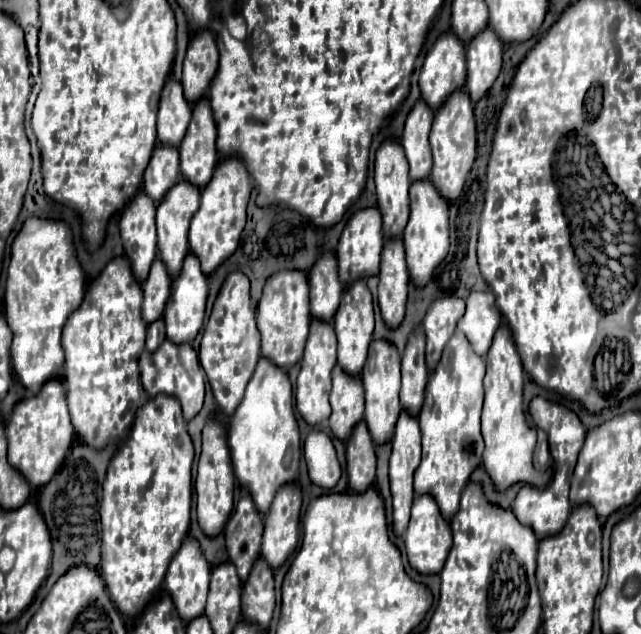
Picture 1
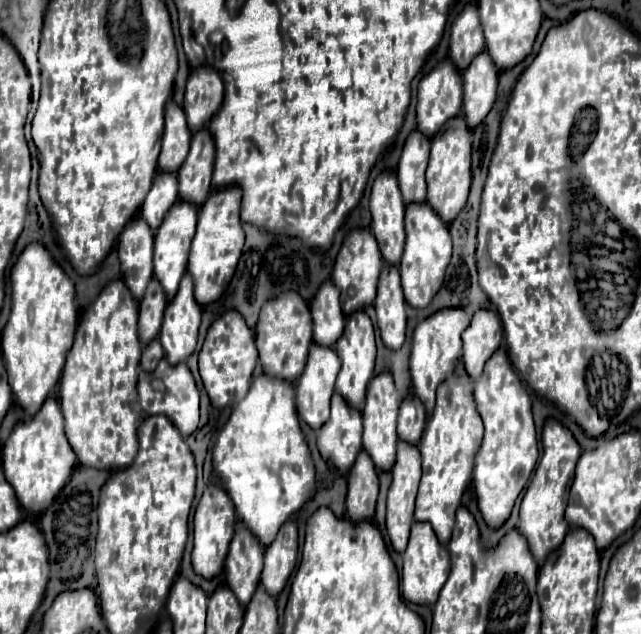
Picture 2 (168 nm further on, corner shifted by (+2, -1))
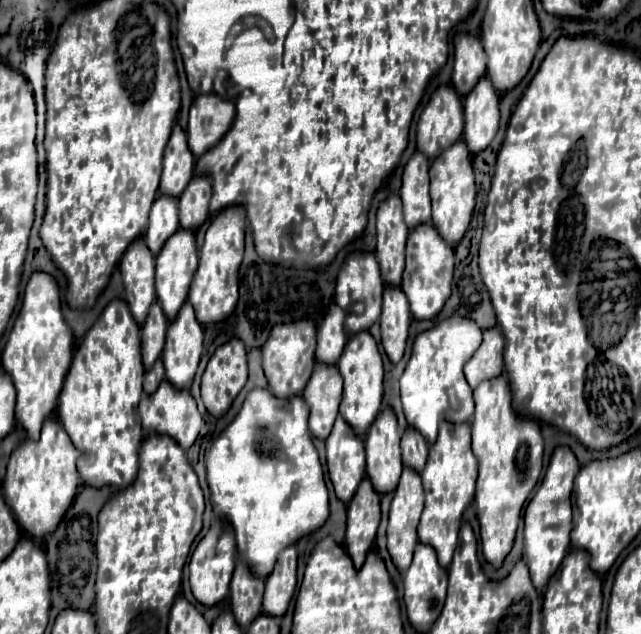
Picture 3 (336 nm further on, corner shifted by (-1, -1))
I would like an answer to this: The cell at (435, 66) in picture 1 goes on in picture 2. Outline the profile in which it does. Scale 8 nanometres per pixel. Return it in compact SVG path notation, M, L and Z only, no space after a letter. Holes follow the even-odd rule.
M443 60L419 82L417 130L433 138L457 114L461 114L461 74L451 60Z

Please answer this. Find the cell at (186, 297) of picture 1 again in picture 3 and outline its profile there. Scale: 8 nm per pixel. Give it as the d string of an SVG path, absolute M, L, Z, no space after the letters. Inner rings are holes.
M184 302L178 316L168 324L166 346L162 352L166 380L176 388L188 388L202 354L202 326L190 302Z

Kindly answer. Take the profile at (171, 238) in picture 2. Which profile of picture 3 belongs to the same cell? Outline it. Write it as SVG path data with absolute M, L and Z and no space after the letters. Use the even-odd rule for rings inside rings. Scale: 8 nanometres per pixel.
M178 228L162 246L160 254L156 256L156 298L168 316L168 320L176 318L176 310L186 302L188 288L192 282L192 276L198 268L198 250L196 250L196 238L192 230Z

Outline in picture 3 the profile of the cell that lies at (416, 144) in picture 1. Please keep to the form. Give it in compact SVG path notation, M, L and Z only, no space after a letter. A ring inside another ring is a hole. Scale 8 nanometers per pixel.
M414 152L402 172L400 198L404 202L404 220L408 228L430 222L430 160L422 152Z

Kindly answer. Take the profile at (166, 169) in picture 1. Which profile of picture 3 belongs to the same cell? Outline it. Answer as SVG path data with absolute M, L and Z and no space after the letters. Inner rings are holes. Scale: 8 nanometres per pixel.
M160 194L150 210L150 222L146 228L146 244L148 248L158 254L160 246L180 228L178 224L178 200L174 196Z

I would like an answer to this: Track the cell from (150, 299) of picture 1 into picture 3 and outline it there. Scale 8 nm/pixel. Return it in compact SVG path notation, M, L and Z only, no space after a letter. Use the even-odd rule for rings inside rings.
M154 302L150 306L150 314L142 324L142 358L144 366L152 366L152 362L162 354L164 348L164 330L168 328L168 318L162 312L160 304Z

